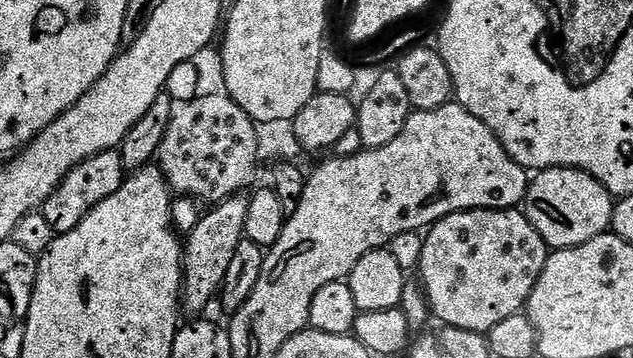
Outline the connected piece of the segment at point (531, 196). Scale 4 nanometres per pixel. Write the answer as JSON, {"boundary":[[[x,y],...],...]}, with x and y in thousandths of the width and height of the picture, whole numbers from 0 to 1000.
{"boundary":[[[866,469],[845,492],[833,511],[821,581],[870,696],[908,693],[964,648],[972,550],[942,497],[913,469]]]}

